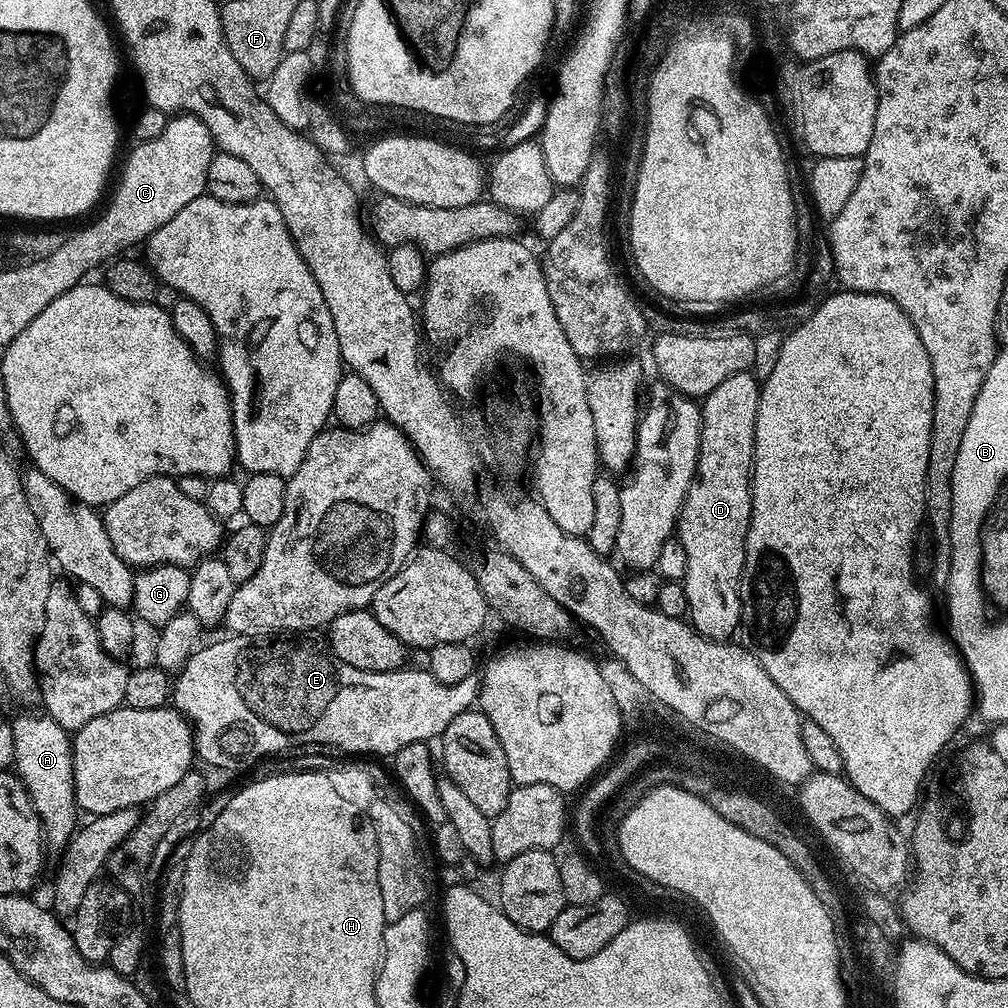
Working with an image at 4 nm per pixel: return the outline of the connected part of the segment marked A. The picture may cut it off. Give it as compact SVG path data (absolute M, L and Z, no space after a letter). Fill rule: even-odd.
M24 710L21 716L13 715L10 720L14 734L14 772L20 777L38 814L45 845L49 849L63 850L78 827L70 732L69 729L58 726L58 722L54 722L46 714L32 711L36 710Z

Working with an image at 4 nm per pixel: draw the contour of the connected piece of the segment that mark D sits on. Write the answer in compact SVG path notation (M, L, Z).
M751 371L739 372L722 386L714 386L700 404L700 453L696 477L684 499L675 535L686 546L686 574L682 581L688 599L688 616L696 631L708 640L731 641L742 624L740 579L744 573L744 547L752 517L752 455L758 418L761 381Z

